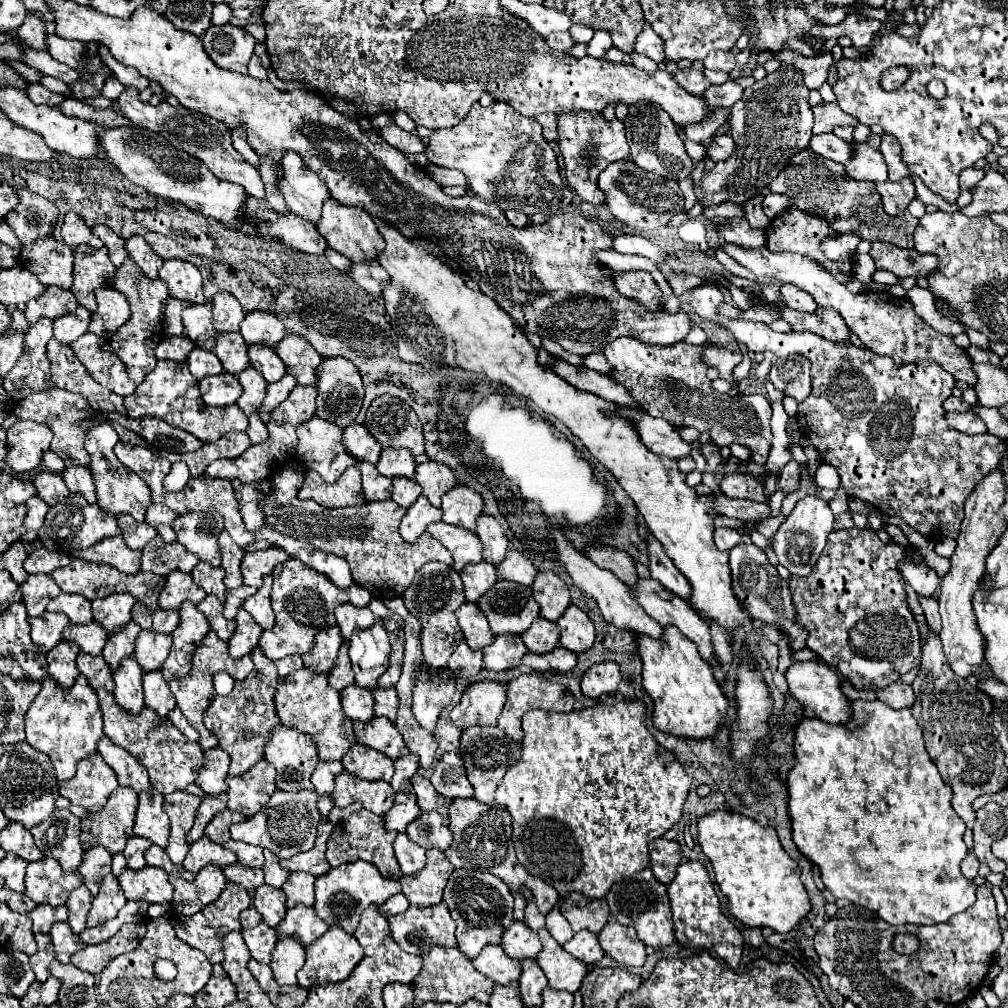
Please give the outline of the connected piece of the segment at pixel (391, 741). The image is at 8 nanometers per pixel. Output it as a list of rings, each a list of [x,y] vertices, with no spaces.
[[[374,717],[370,723],[354,723],[354,733],[358,743],[388,755],[392,761],[410,753],[402,735],[386,717]]]

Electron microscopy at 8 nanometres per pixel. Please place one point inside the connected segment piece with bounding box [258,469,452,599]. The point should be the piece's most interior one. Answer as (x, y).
(367, 536)

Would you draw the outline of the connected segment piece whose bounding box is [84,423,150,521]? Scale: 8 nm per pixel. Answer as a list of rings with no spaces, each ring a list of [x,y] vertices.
[[[100,423],[92,427],[86,435],[86,451],[90,453],[90,471],[94,475],[96,483],[96,495],[98,495],[98,505],[104,513],[110,513],[114,517],[118,515],[132,515],[136,521],[144,521],[144,513],[150,505],[150,487],[142,477],[138,477],[134,471],[124,467],[116,455],[114,455],[114,445],[118,443],[116,431],[110,427],[110,423]]]

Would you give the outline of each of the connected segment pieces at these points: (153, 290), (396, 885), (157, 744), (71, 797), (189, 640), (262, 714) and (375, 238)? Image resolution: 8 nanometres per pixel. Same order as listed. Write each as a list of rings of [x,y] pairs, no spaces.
[[[128,257],[122,267],[116,269],[114,277],[114,289],[118,289],[130,303],[130,319],[112,335],[110,345],[116,349],[116,355],[126,365],[128,377],[140,385],[144,381],[144,375],[154,369],[154,363],[158,361],[154,357],[154,347],[162,341],[162,319],[164,319],[164,301],[168,299],[168,287],[162,279],[148,279],[142,269]]]
[[[366,861],[346,863],[336,869],[330,869],[326,875],[316,879],[314,911],[322,921],[326,921],[326,925],[342,927],[344,931],[348,931],[352,935],[358,929],[358,921],[360,921],[362,911],[370,903],[384,903],[392,895],[400,893],[400,889],[402,889],[400,881],[384,877],[374,865],[370,865]]]
[[[98,691],[98,701],[104,717],[104,735],[126,749],[132,757],[136,757],[150,775],[150,783],[154,789],[158,789],[162,795],[174,793],[190,785],[202,767],[202,749],[198,743],[190,743],[168,719],[162,719],[158,713],[150,709],[142,709],[140,717],[126,715],[120,711],[120,707],[114,703],[112,693],[108,691]]]
[[[100,753],[78,763],[78,771],[70,781],[60,781],[58,791],[62,797],[88,811],[98,811],[106,805],[106,799],[116,791],[118,781],[112,767],[104,763]]]
[[[182,603],[180,625],[172,633],[174,643],[172,643],[172,649],[170,649],[166,663],[160,669],[166,681],[182,679],[190,673],[198,643],[202,643],[202,639],[206,637],[208,631],[210,631],[210,625],[208,625],[206,617],[196,609],[196,605]]]
[[[258,647],[252,651],[254,671],[242,681],[236,681],[234,691],[226,697],[216,695],[210,703],[210,707],[204,713],[204,725],[216,735],[218,745],[230,755],[230,777],[238,777],[246,773],[252,765],[264,759],[264,747],[270,741],[270,733],[274,727],[280,727],[280,717],[276,713],[274,705],[274,691],[278,685],[278,673],[270,659],[258,651]]]
[[[328,197],[324,201],[322,207],[322,217],[316,223],[316,231],[328,241],[328,247],[332,247],[334,251],[342,253],[344,257],[352,259],[352,261],[360,261],[360,259],[374,259],[376,253],[382,251],[384,247],[384,239],[380,237],[376,223],[372,221],[370,213],[362,211],[360,207],[350,207],[350,205],[342,205],[338,203],[334,197]]]

